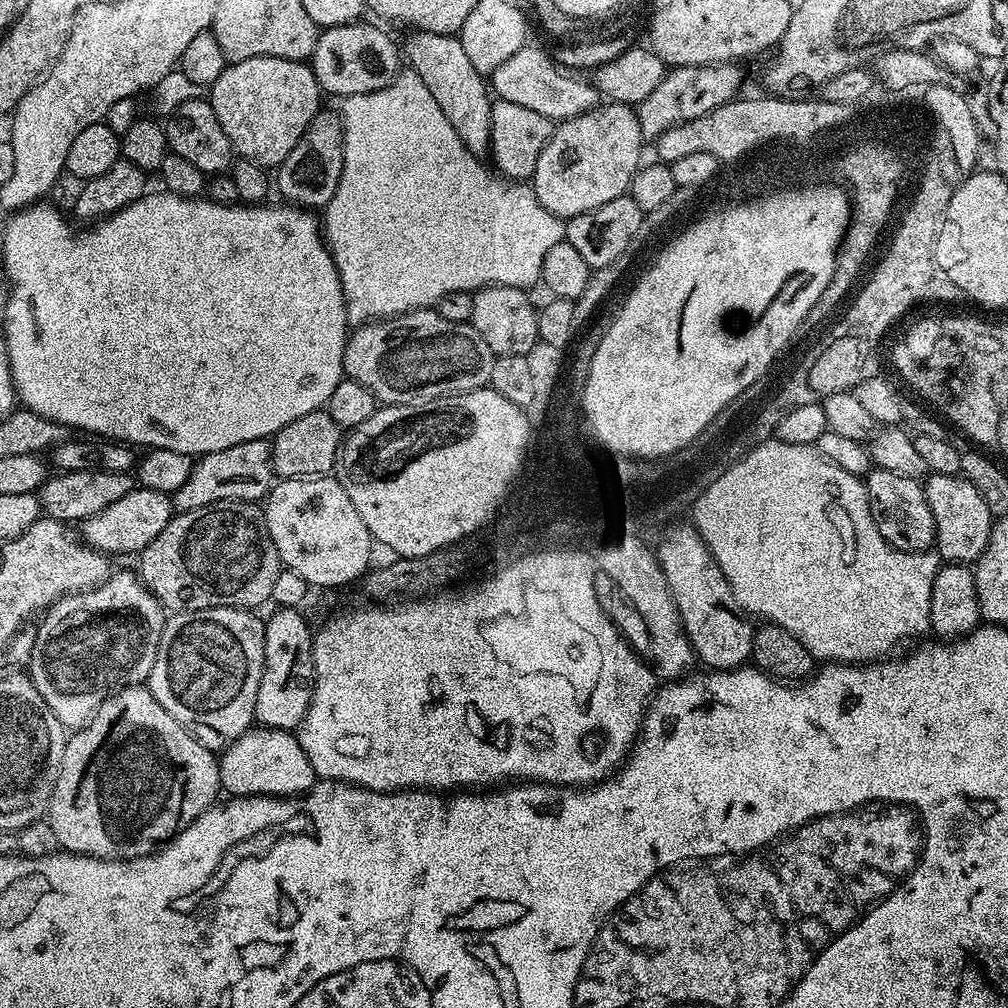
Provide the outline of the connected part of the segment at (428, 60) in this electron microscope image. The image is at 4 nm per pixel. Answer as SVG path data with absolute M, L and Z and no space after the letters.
M413 31L409 36L412 37L402 44L407 67L426 82L430 94L434 94L434 102L442 106L442 114L446 114L450 126L454 126L454 134L458 134L472 152L487 153L492 143L490 114L494 100L485 77L474 70L466 50L462 50L462 42L455 35L443 36L433 32Z

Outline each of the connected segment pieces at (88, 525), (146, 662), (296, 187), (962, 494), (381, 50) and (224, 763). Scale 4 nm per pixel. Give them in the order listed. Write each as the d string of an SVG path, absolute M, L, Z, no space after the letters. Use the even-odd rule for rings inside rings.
M133 486L130 494L118 498L118 502L106 506L106 510L83 521L79 525L78 532L84 543L102 553L132 552L132 554L139 554L143 548L150 546L150 542L154 542L154 538L158 538L158 534L162 534L162 530L171 522L173 515L171 495L160 493L158 490Z
M113 571L95 588L64 596L43 613L36 628L30 675L65 729L83 728L107 696L147 681L165 619L166 609L135 571Z
M321 110L310 126L306 126L302 138L298 138L298 146L294 146L294 150L290 150L287 158L278 165L274 184L280 187L285 201L310 210L323 210L328 207L330 198L334 198L338 178L342 178L343 165L344 131L340 119L333 111Z
M932 474L923 481L923 485L926 502L930 502L930 514L934 514L934 526L936 527L934 548L939 552L941 561L949 564L975 565L990 542L994 523L994 513L986 502L986 498L982 498L982 494L978 494L976 487L969 480L964 479L963 475L937 476Z
M357 22L325 28L316 37L316 49L310 57L312 73L320 83L321 93L328 92L335 98L370 94L390 86L390 82L402 71L402 52L386 33L372 24Z
M253 726L243 732L235 742L223 749L220 760L220 786L229 797L237 796L294 796L312 789L318 777L310 766L310 758L302 750L299 739L292 732L283 732L277 728Z

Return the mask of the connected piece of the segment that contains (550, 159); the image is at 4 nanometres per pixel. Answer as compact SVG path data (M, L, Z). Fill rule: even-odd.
M601 103L553 127L551 138L542 154L538 154L538 166L534 166L530 187L538 202L555 216L567 218L598 210L598 206L614 202L614 198L631 189L632 176L642 164L640 147L645 144L635 107Z

